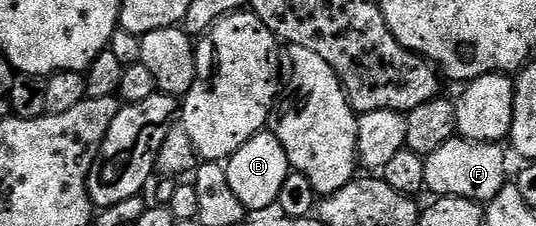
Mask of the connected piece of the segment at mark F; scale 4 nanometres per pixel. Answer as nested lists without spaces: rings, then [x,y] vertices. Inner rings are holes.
[[[462,138],[445,142],[425,158],[425,188],[432,197],[452,196],[486,202],[494,198],[509,183],[507,156],[502,143],[486,144]]]

